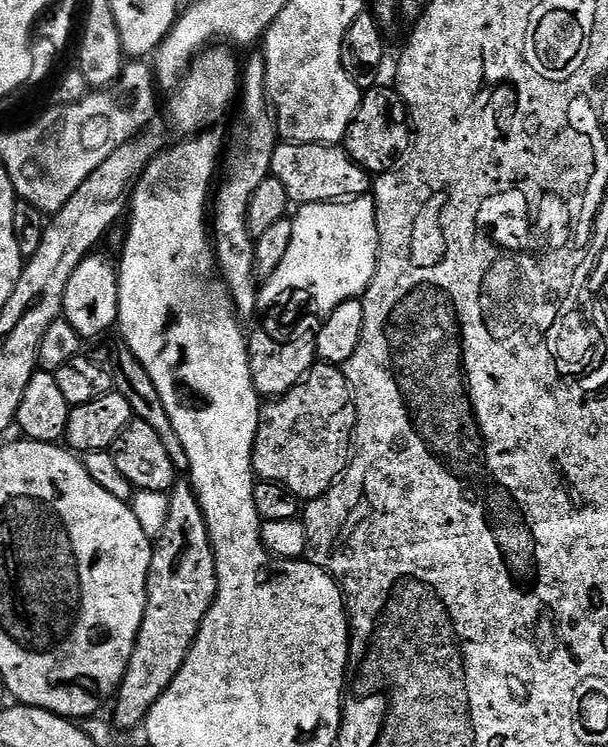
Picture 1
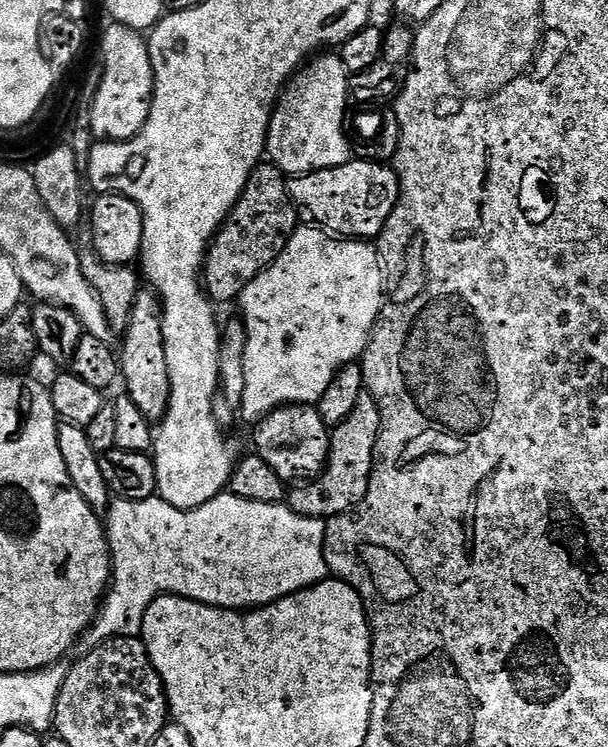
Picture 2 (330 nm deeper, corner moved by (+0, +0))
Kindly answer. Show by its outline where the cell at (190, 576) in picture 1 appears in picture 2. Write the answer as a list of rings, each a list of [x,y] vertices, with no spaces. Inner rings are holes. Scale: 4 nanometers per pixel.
[[[151,286],[141,287],[136,296],[134,310],[124,338],[124,352],[119,353],[122,384],[125,384],[126,394],[153,422],[163,421],[168,415],[170,406],[170,366],[166,366],[166,338],[164,337],[164,303],[156,289]]]

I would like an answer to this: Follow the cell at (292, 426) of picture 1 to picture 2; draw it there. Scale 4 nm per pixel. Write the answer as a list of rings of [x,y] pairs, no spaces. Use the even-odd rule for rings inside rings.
[[[365,390],[350,418],[335,425],[330,432],[328,465],[323,475],[305,483],[297,492],[287,493],[286,503],[298,514],[325,522],[333,516],[352,511],[365,498],[372,481],[372,467],[376,464],[376,443],[380,437],[380,408],[372,393]]]

